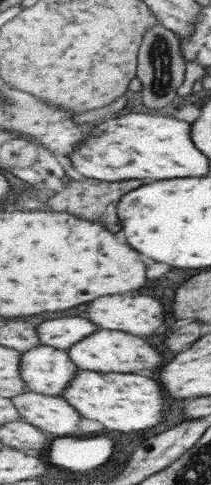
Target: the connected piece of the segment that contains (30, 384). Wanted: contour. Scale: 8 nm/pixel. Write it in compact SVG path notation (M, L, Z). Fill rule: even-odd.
M40 345L22 355L22 378L26 380L27 391L50 396L63 396L64 389L76 377L80 368L70 360L66 350L56 350L53 346Z

